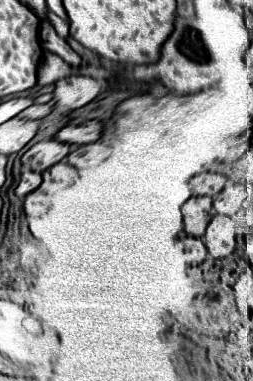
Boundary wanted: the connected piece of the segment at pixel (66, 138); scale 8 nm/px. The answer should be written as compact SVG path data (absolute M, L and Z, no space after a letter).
M88 120L88 122L68 122L64 128L60 128L54 134L54 140L64 142L64 144L74 144L74 146L82 146L82 144L90 144L96 142L100 138L102 132L102 124L98 120Z

